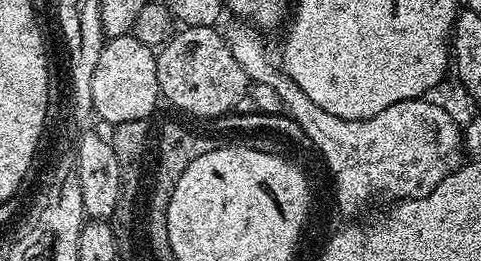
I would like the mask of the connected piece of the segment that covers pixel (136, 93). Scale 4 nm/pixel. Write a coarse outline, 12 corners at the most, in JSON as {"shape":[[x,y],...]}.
{"shape":[[112,36],[91,80],[96,118],[148,120],[161,98],[154,48]]}

